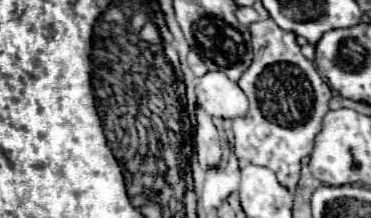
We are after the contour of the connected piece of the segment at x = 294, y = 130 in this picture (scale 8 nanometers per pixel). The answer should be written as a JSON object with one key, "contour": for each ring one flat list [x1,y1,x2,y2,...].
{"contour":[[272,19,256,21,248,29,252,35,254,61,238,85,250,101,250,111,234,119,234,151,238,159,272,169,278,183,294,191,300,177,300,161,312,153,314,137,320,131,320,121,328,111,332,93,316,67,300,53,294,33,282,31]]}

